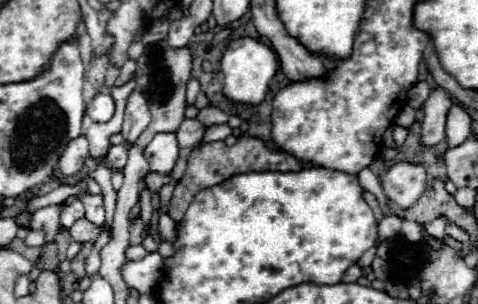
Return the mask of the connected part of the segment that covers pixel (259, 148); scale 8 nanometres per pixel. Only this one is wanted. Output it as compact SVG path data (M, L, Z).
M242 137L232 147L228 147L224 141L202 143L188 157L186 173L184 173L184 177L180 179L180 183L174 189L172 205L170 205L168 215L174 221L180 221L182 215L184 215L184 211L188 209L190 201L194 199L194 195L198 191L202 191L206 187L214 187L214 185L226 181L232 175L248 173L248 171L300 171L300 169L302 169L302 165L300 165L300 161L296 157L292 157L290 153L268 149L260 139L254 139L254 137Z

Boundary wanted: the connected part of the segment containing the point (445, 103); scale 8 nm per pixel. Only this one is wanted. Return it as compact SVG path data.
M434 89L424 103L424 121L422 121L422 133L420 143L426 147L434 147L444 139L446 129L446 113L452 107L452 99L444 89Z

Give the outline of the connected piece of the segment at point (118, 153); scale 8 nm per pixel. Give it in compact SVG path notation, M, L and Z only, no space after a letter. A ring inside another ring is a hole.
M116 145L108 149L108 159L112 161L112 169L120 169L126 165L126 157L128 157L128 149L124 145Z

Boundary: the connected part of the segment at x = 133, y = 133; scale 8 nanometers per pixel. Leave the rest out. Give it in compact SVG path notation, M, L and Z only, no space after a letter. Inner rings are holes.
M136 87L134 93L128 97L126 113L124 113L124 125L122 125L122 137L124 141L136 141L138 135L148 127L150 123L150 103L146 97L142 97L142 91Z

